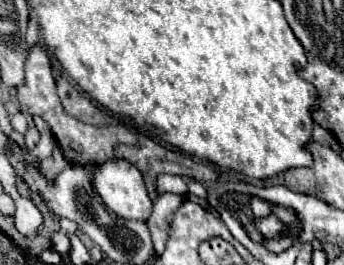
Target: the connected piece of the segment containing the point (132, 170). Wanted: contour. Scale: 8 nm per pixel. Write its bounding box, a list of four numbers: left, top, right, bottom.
[93,158,153,220]

